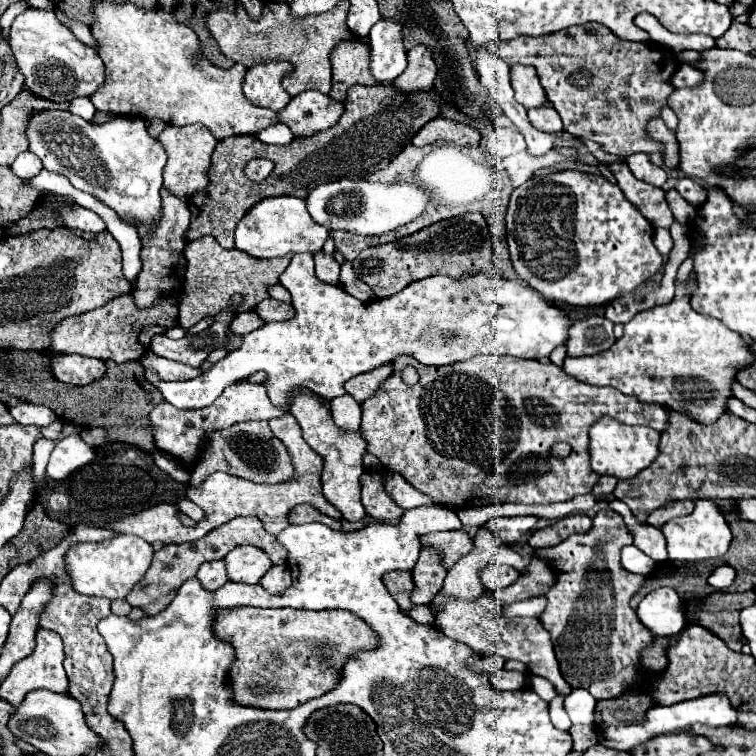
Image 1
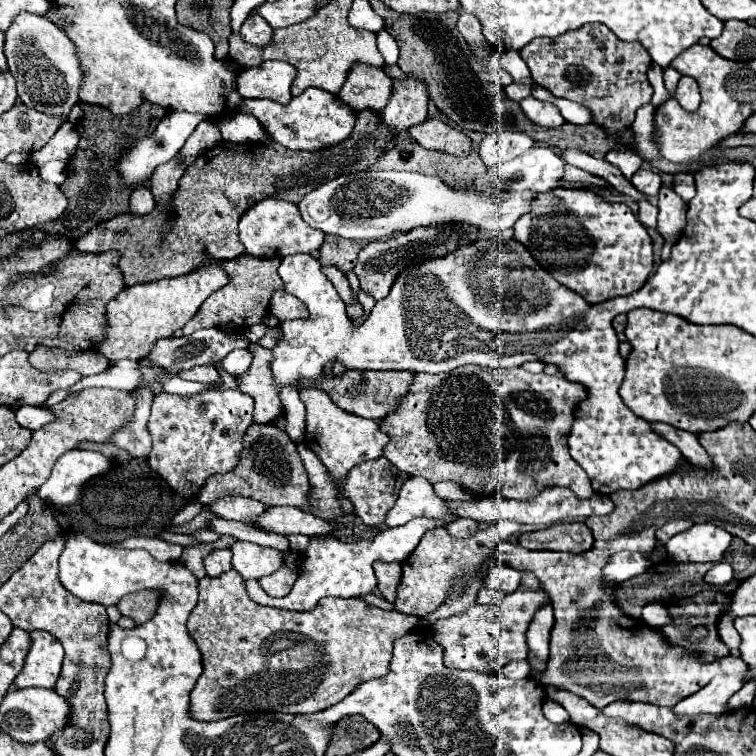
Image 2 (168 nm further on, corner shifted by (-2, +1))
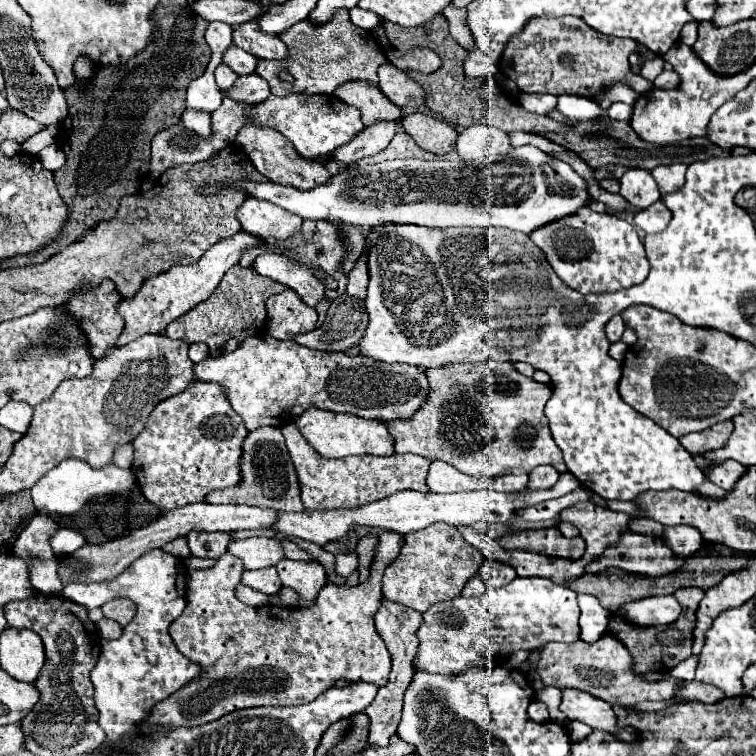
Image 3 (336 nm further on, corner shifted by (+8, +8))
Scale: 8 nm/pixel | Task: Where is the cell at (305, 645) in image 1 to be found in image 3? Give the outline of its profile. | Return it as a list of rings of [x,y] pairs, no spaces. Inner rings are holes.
[[[381,532],[375,546],[375,558],[367,582],[359,586],[333,586],[327,584],[321,588],[317,602],[307,610],[289,610],[281,606],[261,606],[253,608],[235,598],[233,588],[241,582],[243,562],[225,552],[217,564],[209,570],[191,570],[187,580],[187,606],[183,614],[171,624],[169,634],[189,660],[201,664],[205,676],[193,680],[193,684],[183,686],[169,698],[161,700],[145,722],[133,732],[133,736],[149,732],[149,728],[177,728],[177,726],[201,726],[213,722],[229,712],[255,708],[255,706],[299,706],[309,704],[319,694],[329,690],[335,680],[347,678],[353,682],[371,682],[375,686],[385,686],[391,668],[391,656],[375,632],[373,614],[377,612],[383,592],[381,578],[385,568],[399,556],[403,546],[403,536],[397,532]]]

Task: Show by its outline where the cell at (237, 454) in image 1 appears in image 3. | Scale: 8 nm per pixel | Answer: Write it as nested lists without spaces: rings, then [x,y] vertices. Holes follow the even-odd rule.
[[[259,428],[249,432],[243,444],[241,458],[241,484],[237,488],[227,488],[223,492],[213,492],[207,496],[211,504],[247,504],[259,508],[273,508],[285,512],[301,512],[303,502],[299,498],[299,480],[291,456],[285,448],[283,434],[279,428]]]

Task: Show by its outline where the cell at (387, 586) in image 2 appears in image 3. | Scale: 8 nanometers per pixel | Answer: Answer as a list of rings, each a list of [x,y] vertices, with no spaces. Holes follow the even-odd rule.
[[[367,534],[367,536],[357,540],[355,552],[357,552],[357,560],[359,560],[359,582],[365,582],[369,578],[369,568],[371,568],[371,562],[373,562],[375,544],[377,544],[375,534]]]

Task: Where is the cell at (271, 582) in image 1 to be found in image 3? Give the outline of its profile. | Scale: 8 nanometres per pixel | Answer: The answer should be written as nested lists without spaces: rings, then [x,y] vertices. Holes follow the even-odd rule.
[[[275,566],[253,570],[253,572],[251,570],[245,570],[241,582],[247,584],[247,586],[251,586],[253,590],[259,590],[259,592],[267,594],[267,596],[277,594],[281,590],[281,586],[283,586],[281,580],[279,580],[279,576],[277,576]]]

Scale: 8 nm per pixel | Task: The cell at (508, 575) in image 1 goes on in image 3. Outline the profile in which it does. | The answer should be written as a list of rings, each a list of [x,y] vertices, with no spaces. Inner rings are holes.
[[[485,560],[479,574],[489,588],[501,588],[501,586],[505,586],[517,578],[515,570],[509,564],[503,564],[497,560]]]

